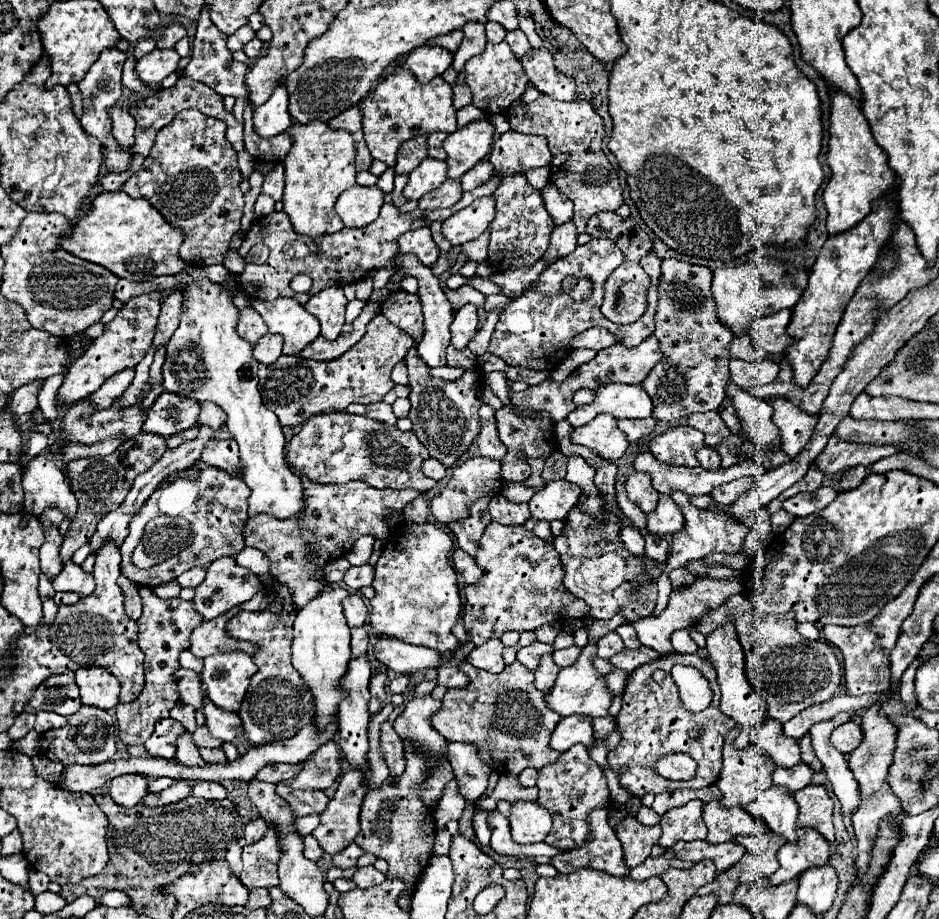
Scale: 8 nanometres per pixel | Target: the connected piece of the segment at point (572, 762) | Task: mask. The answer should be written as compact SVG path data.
M575 744L571 750L563 752L555 764L547 766L539 774L539 798L537 802L545 806L553 816L553 828L545 836L545 844L555 846L559 850L573 850L581 848L589 838L589 824L587 816L595 808L609 808L613 806L609 798L607 778L599 764L595 764L583 744Z

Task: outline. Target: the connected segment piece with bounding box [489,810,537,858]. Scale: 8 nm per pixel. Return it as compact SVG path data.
M497 810L491 812L489 816L489 826L491 826L491 848L499 854L523 858L523 856L537 856L535 850L529 850L529 846L519 846L511 840L509 834L509 820L499 814Z

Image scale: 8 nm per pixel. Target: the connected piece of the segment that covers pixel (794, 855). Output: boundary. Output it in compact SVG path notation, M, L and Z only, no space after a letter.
M798 828L795 844L785 844L777 852L781 868L769 876L771 884L781 884L799 878L811 866L821 866L829 860L829 842L813 828Z

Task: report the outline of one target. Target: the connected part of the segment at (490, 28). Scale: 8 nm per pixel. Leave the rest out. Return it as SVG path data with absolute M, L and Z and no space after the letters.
M487 22L485 28L487 28L487 40L489 42L501 42L505 38L505 34L507 34L507 30L497 22Z

